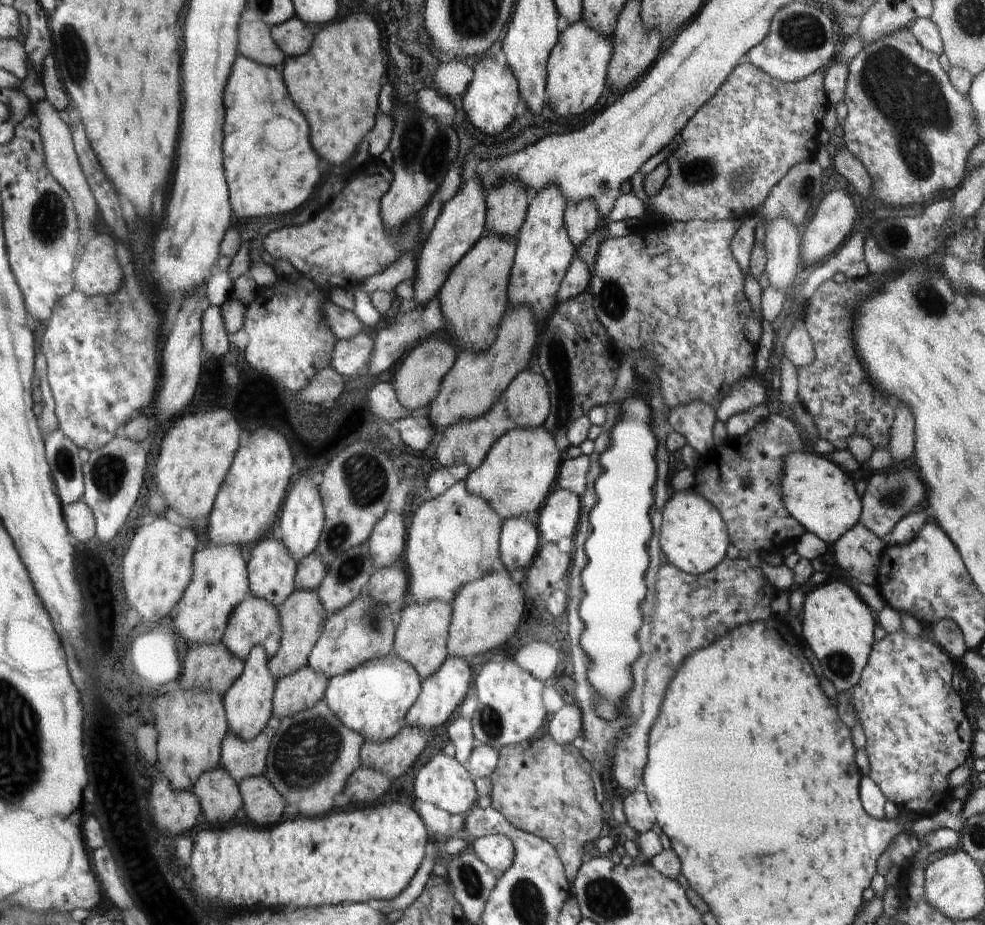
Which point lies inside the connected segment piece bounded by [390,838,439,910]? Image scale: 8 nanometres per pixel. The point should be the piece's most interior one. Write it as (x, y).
(414, 889)

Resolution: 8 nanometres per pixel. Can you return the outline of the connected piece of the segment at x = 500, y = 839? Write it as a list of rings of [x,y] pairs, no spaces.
[[[504,835],[477,837],[472,844],[477,857],[498,874],[507,871],[515,860],[512,841]]]

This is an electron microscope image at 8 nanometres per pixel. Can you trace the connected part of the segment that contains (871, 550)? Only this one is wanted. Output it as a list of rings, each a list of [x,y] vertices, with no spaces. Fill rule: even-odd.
[[[858,521],[836,540],[831,551],[842,570],[862,584],[874,587],[879,558],[885,546],[878,535]]]

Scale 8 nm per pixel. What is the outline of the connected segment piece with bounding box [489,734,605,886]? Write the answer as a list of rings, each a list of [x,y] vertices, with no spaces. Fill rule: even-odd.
[[[546,734],[545,736],[542,736],[542,738],[538,738],[538,740],[532,740],[532,742],[526,741],[521,745],[508,745],[502,747],[499,750],[499,759],[496,768],[489,776],[491,778],[491,807],[502,814],[502,816],[504,816],[504,818],[517,829],[546,839],[556,849],[556,852],[564,865],[567,877],[571,882],[571,886],[574,882],[574,877],[577,875],[578,869],[582,864],[584,844],[586,844],[586,842],[595,842],[598,840],[600,838],[602,828],[604,828],[604,824],[602,823],[602,813],[605,810],[601,804],[596,801],[596,795],[594,795],[594,785],[590,777],[592,768],[593,766],[583,757],[581,751],[574,747],[573,744],[558,744],[549,734]]]

